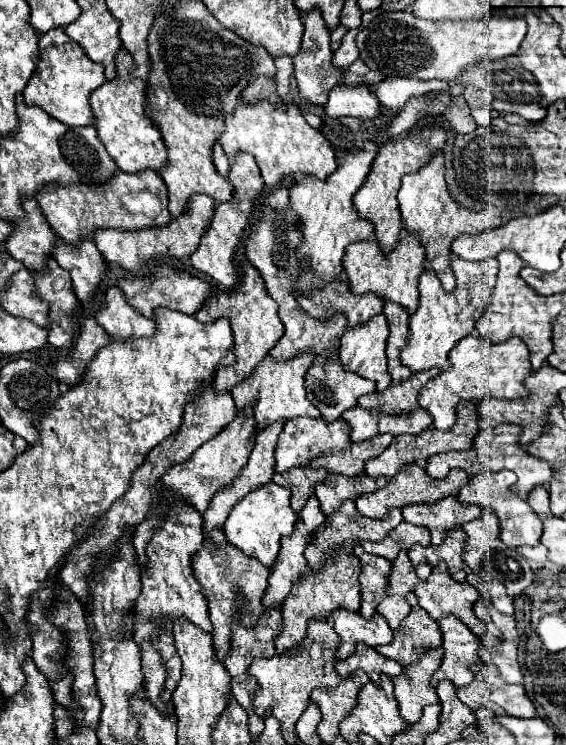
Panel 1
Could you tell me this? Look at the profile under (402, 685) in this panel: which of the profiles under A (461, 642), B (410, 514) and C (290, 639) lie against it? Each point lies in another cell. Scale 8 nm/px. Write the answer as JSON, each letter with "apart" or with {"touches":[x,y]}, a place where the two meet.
{"A":{"touches":[437,669]},"B":"apart","C":"apart"}

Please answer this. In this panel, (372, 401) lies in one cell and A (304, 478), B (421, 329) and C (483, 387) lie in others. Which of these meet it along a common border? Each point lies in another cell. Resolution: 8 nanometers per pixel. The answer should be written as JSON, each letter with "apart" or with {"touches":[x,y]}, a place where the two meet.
{"A":"apart","B":{"touches":[428,369]},"C":{"touches":[424,386]}}

